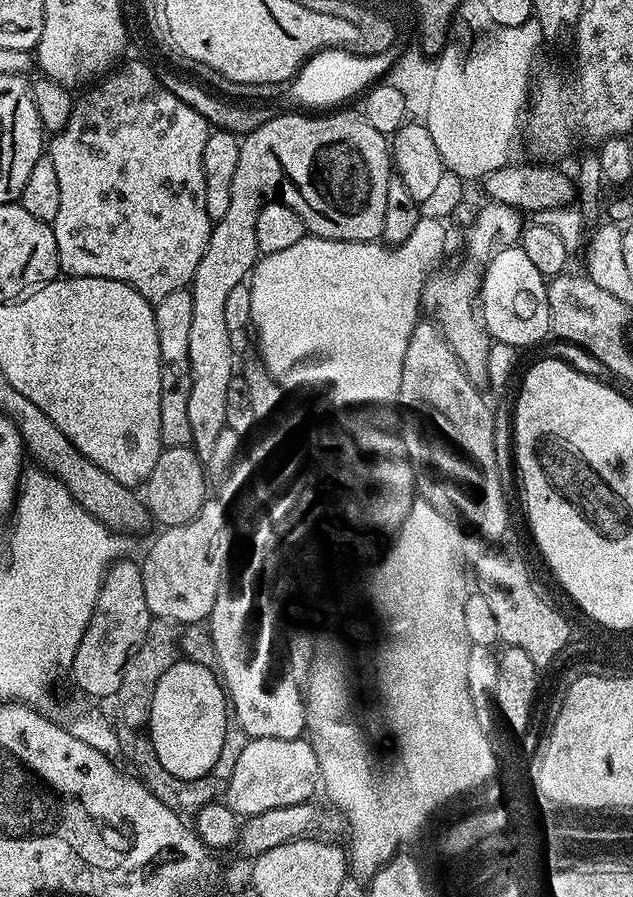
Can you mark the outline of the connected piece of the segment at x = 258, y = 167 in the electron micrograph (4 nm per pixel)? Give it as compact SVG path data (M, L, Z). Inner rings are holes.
M336 110L331 114L308 114L312 116L280 116L280 114L273 115L272 119L266 121L262 126L258 126L258 130L254 130L250 135L243 137L240 141L240 153L238 154L238 166L234 169L234 183L230 185L230 206L226 209L226 215L224 215L221 220L215 221L212 225L212 233L208 239L208 245L206 250L202 254L202 262L198 262L198 270L194 270L194 278L190 285L190 291L192 294L192 305L194 306L194 314L190 318L190 346L188 347L188 369L190 370L190 394L188 395L188 405L186 406L186 414L190 418L190 434L192 435L191 447L196 449L197 456L201 458L207 458L210 454L210 450L214 450L214 442L218 439L218 434L222 434L222 430L225 428L224 423L226 422L226 386L230 386L230 378L234 375L234 368L232 368L232 340L234 340L234 333L226 326L226 317L225 317L225 307L226 307L226 298L230 295L230 290L234 290L234 286L245 283L246 277L253 270L253 265L258 259L258 238L254 238L254 222L258 222L258 214L262 210L262 206L269 202L279 202L290 206L293 208L297 214L302 218L305 229L311 235L321 236L322 238L330 238L331 240L375 240L379 241L382 237L382 222L386 222L386 194L388 193L388 180L394 175L394 165L392 162L392 157L390 155L390 140L389 137L384 136L378 130L374 130L374 126L370 126L370 122L366 122L366 118L359 111L356 112L340 112L344 110Z

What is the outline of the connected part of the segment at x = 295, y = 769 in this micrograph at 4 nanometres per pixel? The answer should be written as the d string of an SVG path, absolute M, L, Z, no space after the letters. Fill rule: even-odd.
M258 738L249 739L248 745L236 756L232 764L232 777L226 780L226 803L237 817L247 818L262 814L262 810L274 810L278 806L294 806L311 801L321 783L318 754L308 738Z

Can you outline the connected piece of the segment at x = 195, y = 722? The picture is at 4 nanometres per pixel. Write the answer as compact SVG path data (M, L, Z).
M196 658L177 659L158 678L152 705L146 709L146 731L154 742L158 762L174 778L202 778L213 771L224 752L230 724L230 701L221 677L207 663Z

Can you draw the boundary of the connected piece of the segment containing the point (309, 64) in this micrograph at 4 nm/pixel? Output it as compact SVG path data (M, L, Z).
M395 47L381 52L355 56L352 50L325 50L309 56L291 81L292 96L300 104L309 104L312 110L328 110L340 106L351 96L359 97L369 86L377 83L388 72L398 55Z

